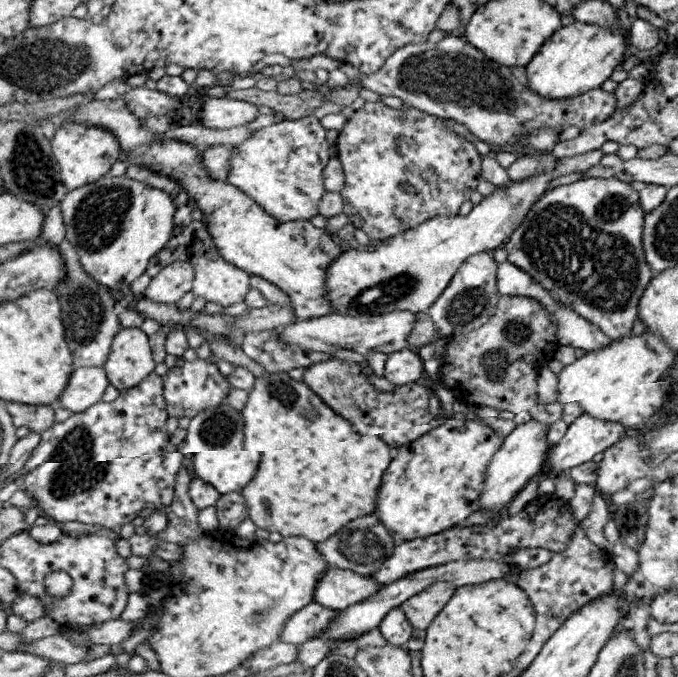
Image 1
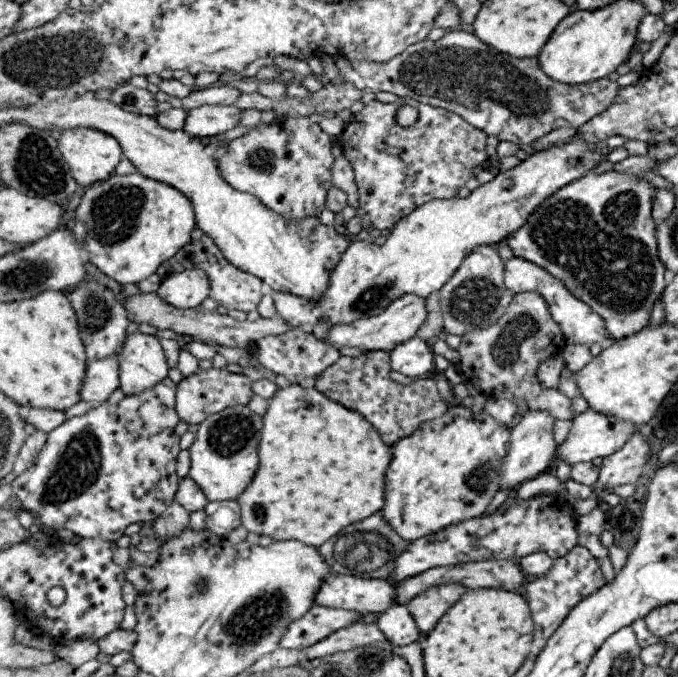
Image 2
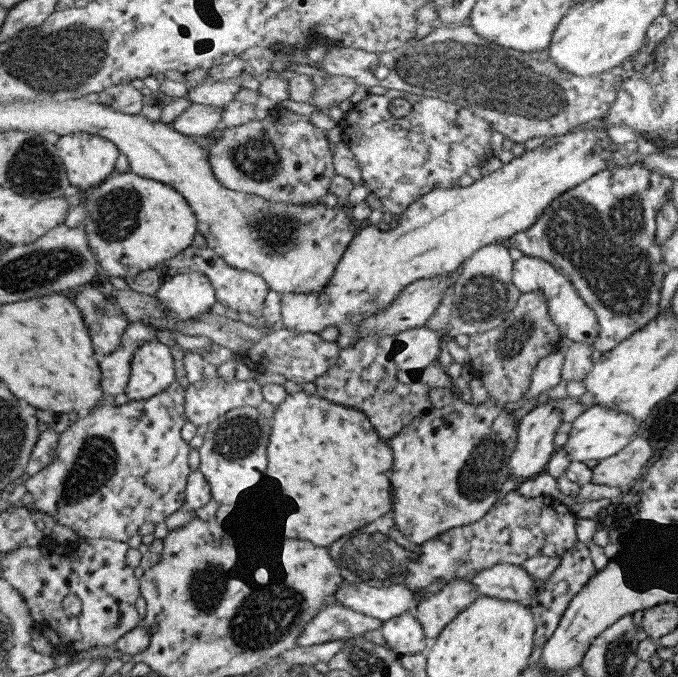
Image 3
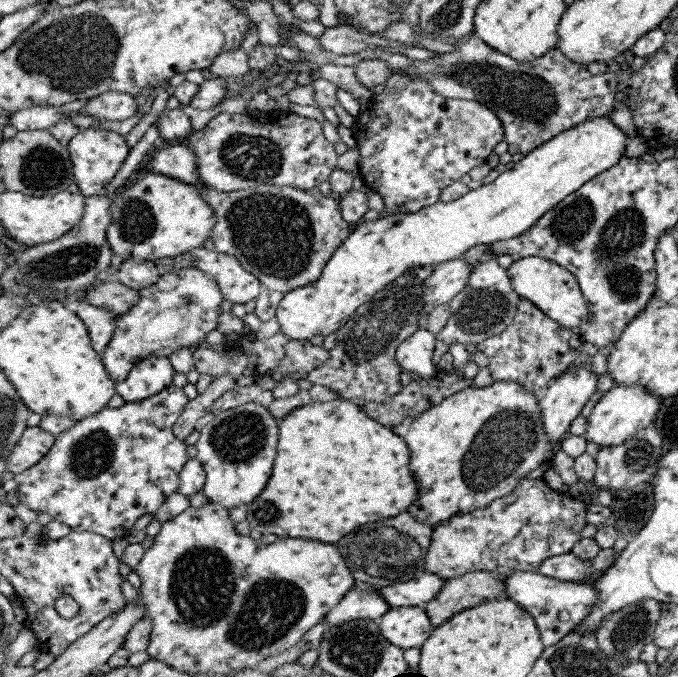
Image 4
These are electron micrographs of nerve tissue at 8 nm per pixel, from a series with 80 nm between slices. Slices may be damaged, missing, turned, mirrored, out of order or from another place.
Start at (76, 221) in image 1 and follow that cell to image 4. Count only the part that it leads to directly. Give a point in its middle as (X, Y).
(158, 218)

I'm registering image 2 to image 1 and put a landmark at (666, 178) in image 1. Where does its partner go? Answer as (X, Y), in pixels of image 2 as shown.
(675, 175)

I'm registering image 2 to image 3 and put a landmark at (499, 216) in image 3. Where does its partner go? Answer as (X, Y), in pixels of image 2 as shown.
(491, 224)

